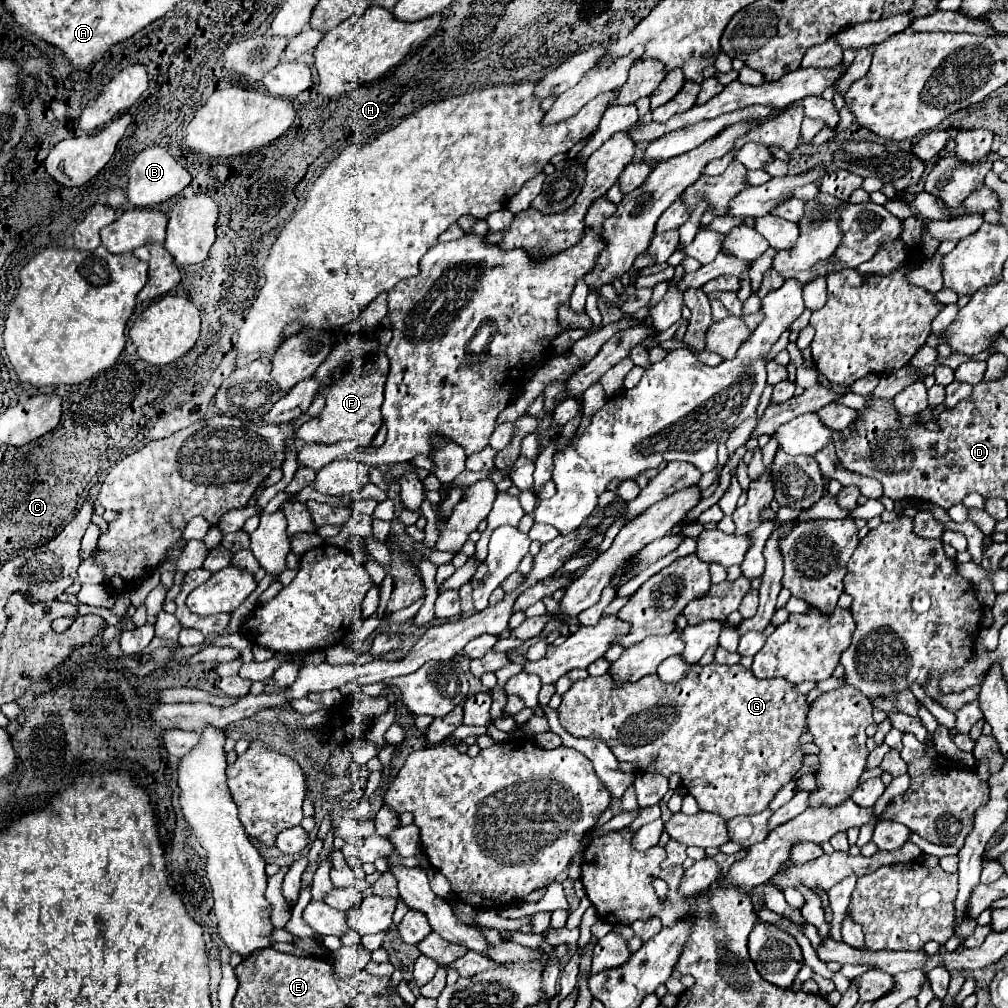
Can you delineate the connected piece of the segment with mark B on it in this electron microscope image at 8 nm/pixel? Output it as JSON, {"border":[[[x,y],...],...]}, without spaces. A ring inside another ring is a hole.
{"border":[[[146,148],[142,150],[136,160],[130,166],[130,180],[128,180],[128,188],[126,188],[126,196],[128,202],[134,208],[148,208],[160,202],[166,202],[168,198],[176,196],[178,192],[182,192],[186,186],[190,184],[190,174],[186,168],[182,168],[170,154],[166,148]]]}

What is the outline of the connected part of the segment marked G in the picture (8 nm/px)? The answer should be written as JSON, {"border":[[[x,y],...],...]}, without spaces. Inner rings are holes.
{"border":[[[694,664],[688,672],[686,678],[682,678],[676,684],[666,684],[658,678],[658,674],[648,674],[638,682],[626,682],[626,684],[614,684],[614,678],[610,672],[602,674],[602,676],[588,676],[586,680],[578,680],[574,682],[574,686],[562,696],[562,704],[558,708],[560,714],[560,724],[578,738],[598,738],[602,742],[608,744],[608,748],[612,750],[612,754],[618,758],[618,762],[628,762],[634,766],[636,772],[654,772],[654,774],[662,774],[666,778],[670,778],[672,774],[678,774],[682,778],[682,786],[686,788],[686,792],[690,796],[696,798],[700,810],[708,810],[708,812],[716,812],[722,818],[734,818],[738,814],[756,814],[768,808],[770,800],[778,794],[778,790],[788,784],[794,774],[800,770],[802,766],[802,752],[800,752],[800,734],[806,732],[806,710],[808,710],[808,702],[804,694],[796,692],[796,686],[786,682],[784,678],[772,678],[772,680],[758,680],[750,668],[744,668],[742,664],[734,664],[734,666],[718,666],[718,664],[708,664],[708,666],[700,666]]]}

